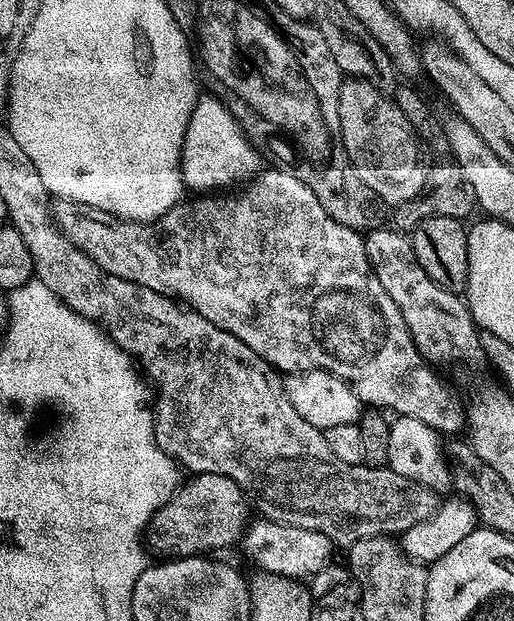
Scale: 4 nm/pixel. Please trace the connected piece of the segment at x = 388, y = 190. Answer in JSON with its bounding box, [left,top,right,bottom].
[334,77,427,208]

